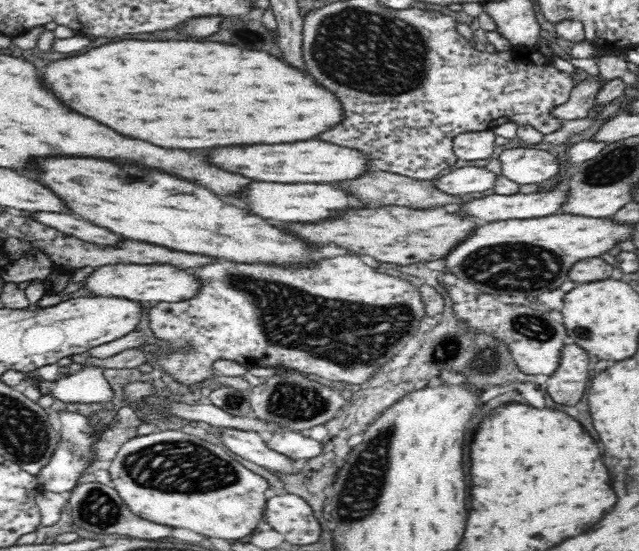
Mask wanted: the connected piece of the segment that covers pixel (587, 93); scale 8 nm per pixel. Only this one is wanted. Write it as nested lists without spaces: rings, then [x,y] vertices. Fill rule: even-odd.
[[[584,80],[577,84],[571,90],[568,102],[554,106],[550,110],[550,115],[554,119],[576,120],[577,118],[584,118],[588,116],[588,110],[594,107],[594,94],[598,92],[600,84],[595,81]]]

